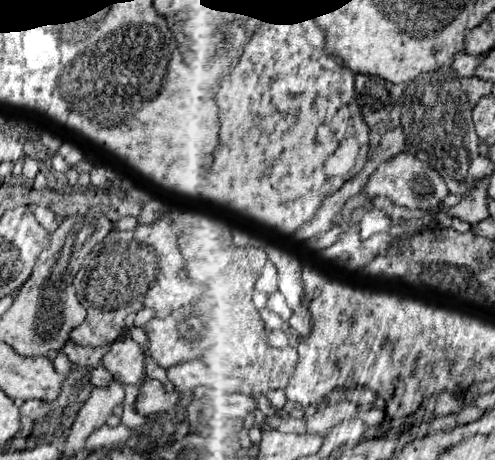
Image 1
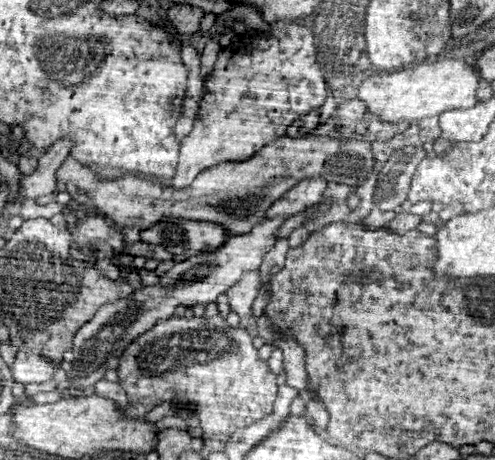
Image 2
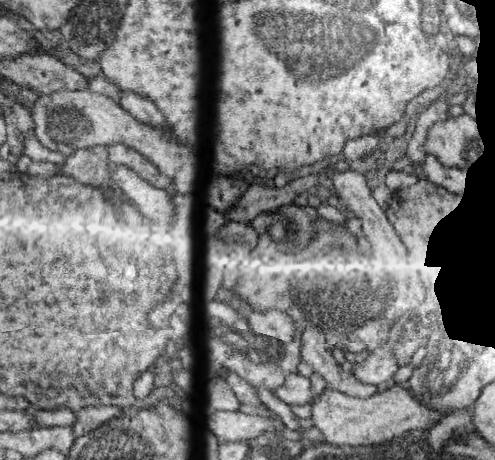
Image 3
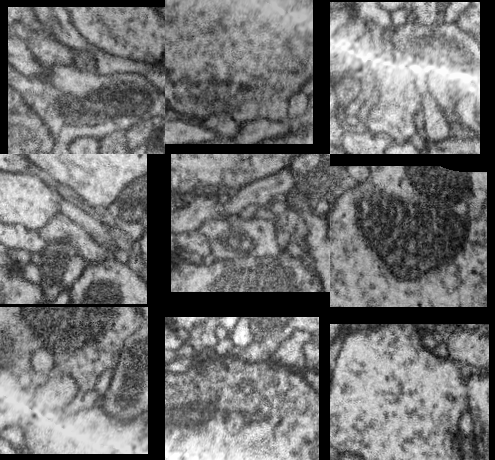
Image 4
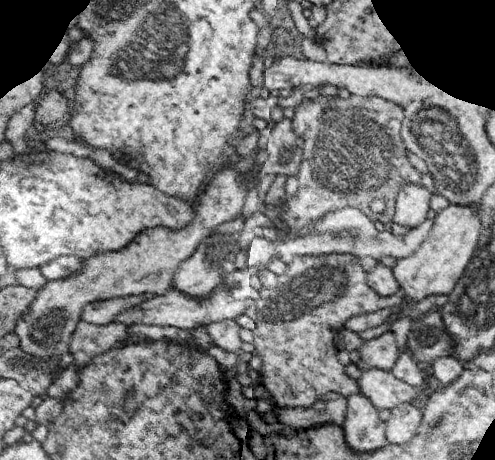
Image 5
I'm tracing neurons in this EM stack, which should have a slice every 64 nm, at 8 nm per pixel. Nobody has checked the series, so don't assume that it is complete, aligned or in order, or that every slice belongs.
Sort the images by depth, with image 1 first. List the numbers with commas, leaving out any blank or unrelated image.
1, 4, 3, 5, 2

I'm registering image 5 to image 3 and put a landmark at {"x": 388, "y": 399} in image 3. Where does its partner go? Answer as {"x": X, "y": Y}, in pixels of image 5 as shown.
{"x": 444, "y": 217}

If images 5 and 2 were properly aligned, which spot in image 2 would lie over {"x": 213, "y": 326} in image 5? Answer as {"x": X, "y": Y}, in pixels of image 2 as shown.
{"x": 237, "y": 285}

